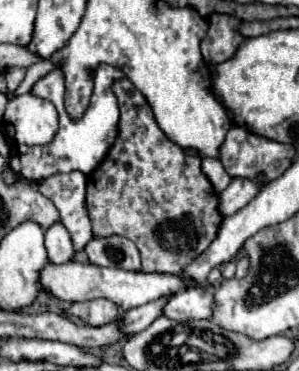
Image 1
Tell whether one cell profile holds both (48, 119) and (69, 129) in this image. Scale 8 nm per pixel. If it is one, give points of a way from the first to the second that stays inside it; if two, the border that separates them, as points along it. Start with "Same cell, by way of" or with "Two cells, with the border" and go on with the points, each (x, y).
Two cells, with the border (12, 143), (27, 146), (45, 145), (57, 133), (59, 115), (54, 104), (31, 92)

